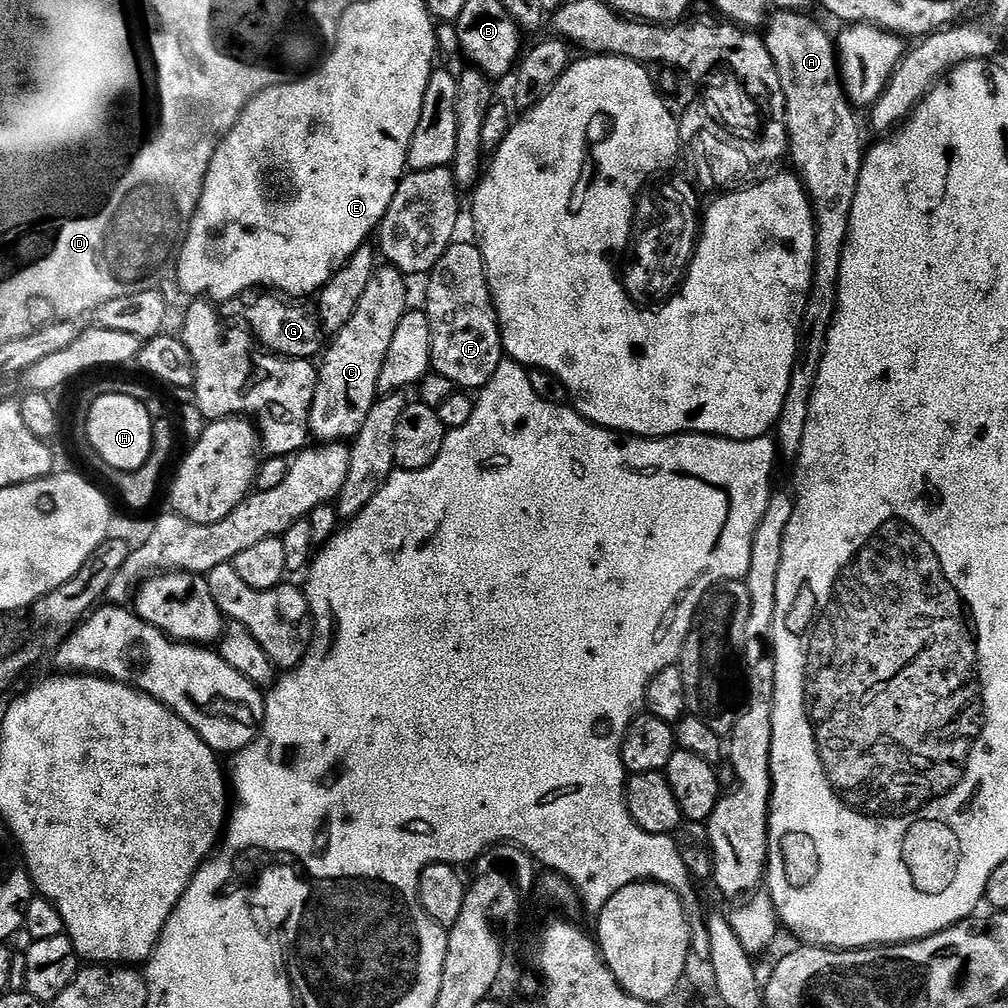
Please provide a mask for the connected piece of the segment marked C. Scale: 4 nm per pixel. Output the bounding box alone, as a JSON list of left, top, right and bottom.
[308,266,410,442]

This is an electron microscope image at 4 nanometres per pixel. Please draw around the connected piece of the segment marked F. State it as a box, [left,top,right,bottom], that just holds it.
[428,242,505,390]

